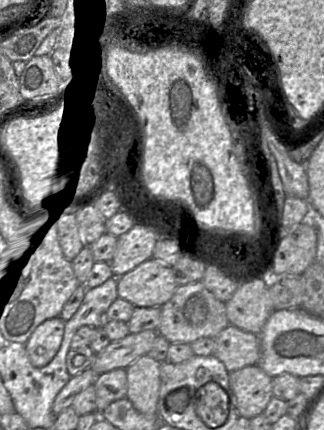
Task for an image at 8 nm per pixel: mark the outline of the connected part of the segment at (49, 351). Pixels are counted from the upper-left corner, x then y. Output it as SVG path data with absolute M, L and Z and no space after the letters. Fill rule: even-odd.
M60 317L41 323L25 344L30 362L34 367L46 366L57 354L64 335L65 323Z

